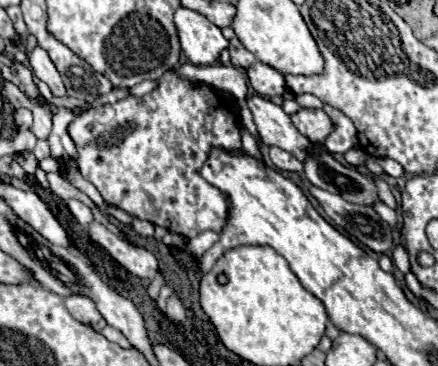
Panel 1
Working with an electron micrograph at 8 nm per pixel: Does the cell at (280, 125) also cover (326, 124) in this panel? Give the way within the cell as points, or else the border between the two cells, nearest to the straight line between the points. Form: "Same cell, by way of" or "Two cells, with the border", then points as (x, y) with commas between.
Two cells, with the border (290, 116), (294, 127), (314, 145)

